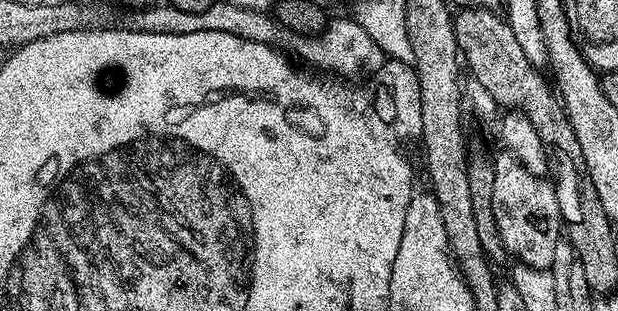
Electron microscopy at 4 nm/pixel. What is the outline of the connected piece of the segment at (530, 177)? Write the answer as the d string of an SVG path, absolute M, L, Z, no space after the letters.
M500 152L494 158L494 220L498 220L499 235L507 253L521 266L549 269L554 252L562 245L562 219L559 212L556 187L547 177L530 172L513 154Z

